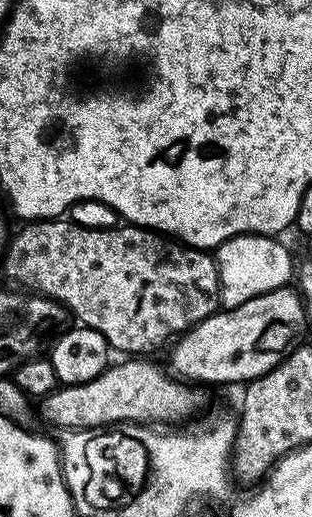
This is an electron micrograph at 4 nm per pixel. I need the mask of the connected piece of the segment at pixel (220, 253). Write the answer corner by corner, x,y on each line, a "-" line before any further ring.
238,235
224,241
214,252
215,268
219,274
219,302
224,308
245,305
245,301
253,301
253,297
261,297
278,287
286,287
293,279
293,263
291,255
278,238
270,235

